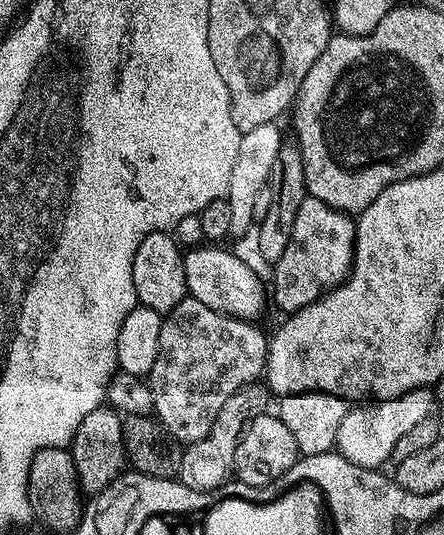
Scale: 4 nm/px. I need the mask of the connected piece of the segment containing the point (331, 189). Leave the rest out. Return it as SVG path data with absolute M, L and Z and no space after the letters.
M336 34L331 37L328 47L322 50L310 70L299 82L294 103L291 105L292 124L296 127L296 140L300 143L298 155L303 167L304 183L310 186L313 197L326 202L331 208L341 209L349 214L359 214L368 207L374 198L378 198L376 188L384 188L384 180L392 183L392 168L372 168L372 172L340 172L328 156L324 156L324 144L320 144L320 124L316 124L316 112L320 112L320 104L324 104L324 96L328 96L328 88L332 88L332 80L336 80L336 72L348 64L348 60L356 60L358 40L355 36Z

